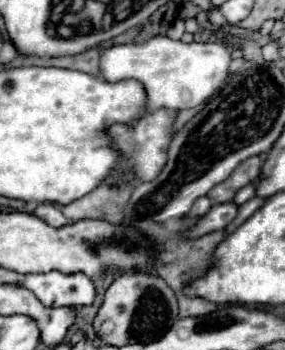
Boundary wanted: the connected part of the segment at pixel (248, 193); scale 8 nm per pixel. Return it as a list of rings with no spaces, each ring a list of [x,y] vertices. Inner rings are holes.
[[[253,181],[253,183],[249,183],[247,187],[243,187],[237,195],[235,195],[235,203],[239,203],[239,205],[243,205],[245,201],[249,201],[249,199],[253,199],[255,197],[255,189],[257,189],[257,181]]]

